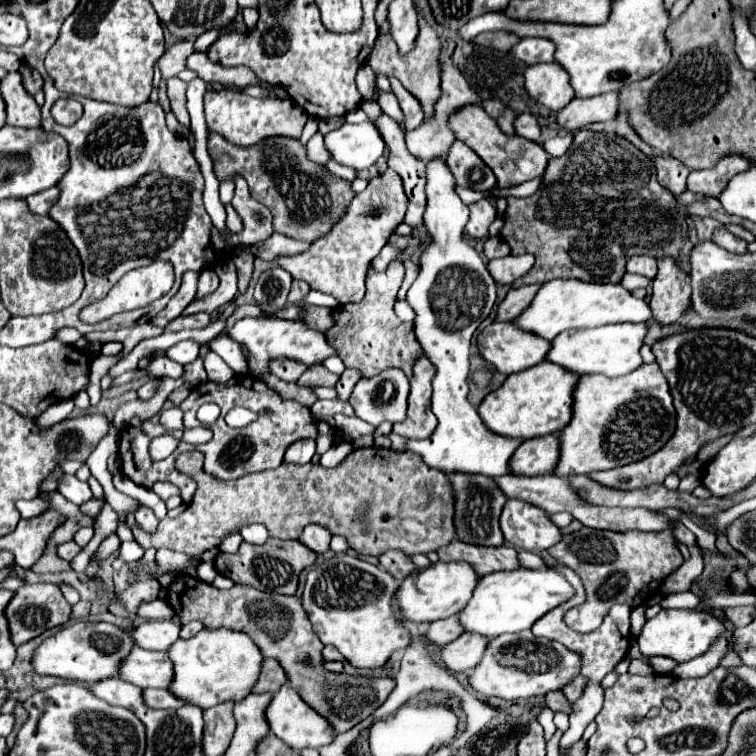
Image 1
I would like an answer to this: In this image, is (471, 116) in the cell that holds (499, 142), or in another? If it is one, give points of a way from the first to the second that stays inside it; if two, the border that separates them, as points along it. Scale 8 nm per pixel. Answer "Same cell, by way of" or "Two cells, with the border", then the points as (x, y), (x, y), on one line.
Same cell, by way of (483, 132)

